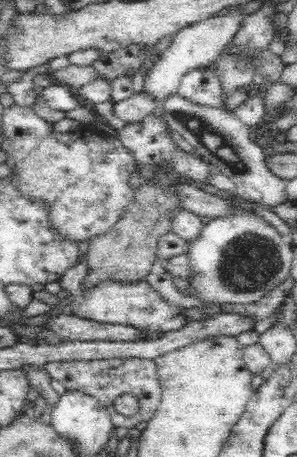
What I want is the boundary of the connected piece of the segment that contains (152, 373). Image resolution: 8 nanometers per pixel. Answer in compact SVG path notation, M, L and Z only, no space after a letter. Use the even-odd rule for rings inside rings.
M94 359L94 360L81 360L81 361L58 361L49 362L44 365L44 370L49 373L51 378L58 380L64 384L66 390L78 391L84 393L86 396L90 396L92 399L100 402L107 414L110 416L114 426L124 428L135 427L138 422L146 422L155 416L156 410L160 405L161 394L160 381L158 381L158 373L156 373L156 365L154 361L148 359ZM121 394L128 394L134 396L138 400L138 411L130 417L126 417L116 412L114 402L122 396Z

